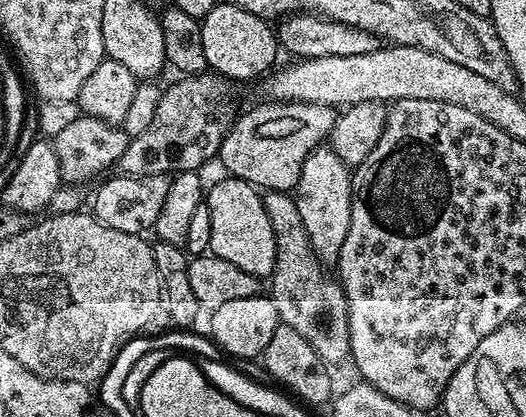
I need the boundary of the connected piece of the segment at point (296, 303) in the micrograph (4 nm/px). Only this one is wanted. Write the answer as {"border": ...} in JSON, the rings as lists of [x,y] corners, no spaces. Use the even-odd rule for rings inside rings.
{"border":[[[265,191],[263,198],[271,229],[275,233],[275,265],[271,282],[271,298],[284,326],[295,329],[319,353],[326,365],[341,363],[350,358],[351,329],[349,328],[349,306],[340,282],[325,283],[317,272],[319,260],[309,244],[307,229],[299,217],[296,198],[284,191]]]}

